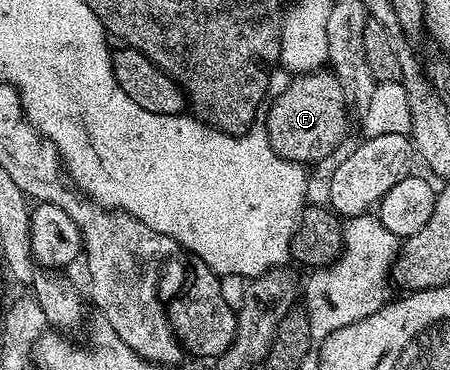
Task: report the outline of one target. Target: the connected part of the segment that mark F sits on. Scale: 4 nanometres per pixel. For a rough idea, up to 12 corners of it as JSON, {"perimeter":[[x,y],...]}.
{"perimeter":[[334,74],[292,77],[266,107],[285,160],[323,162],[347,134]]}

